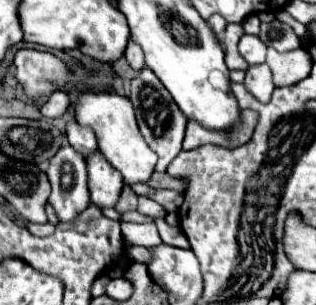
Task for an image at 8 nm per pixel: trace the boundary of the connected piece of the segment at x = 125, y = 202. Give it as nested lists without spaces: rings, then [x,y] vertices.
[[[124,186],[121,192],[121,198],[119,198],[115,210],[117,210],[119,214],[123,214],[123,212],[131,212],[131,210],[137,210],[137,200],[139,200],[139,196],[137,196],[129,186]]]

